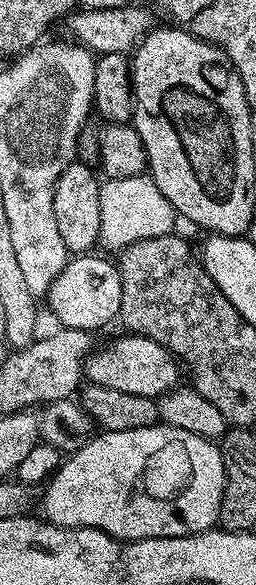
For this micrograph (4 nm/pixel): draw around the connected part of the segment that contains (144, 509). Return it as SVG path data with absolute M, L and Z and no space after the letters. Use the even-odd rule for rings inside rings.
M161 423L152 427L136 427L132 431L102 431L91 437L90 442L80 447L76 452L69 454L59 465L53 477L45 486L46 498L41 498L40 505L46 508L45 520L51 525L63 525L65 529L99 529L114 537L118 541L139 541L140 539L160 539L161 537L187 537L203 533L205 529L213 529L218 525L218 516L222 506L222 496L226 486L226 472L221 448L213 440L192 435L192 431L180 431L180 427L163 425Z

